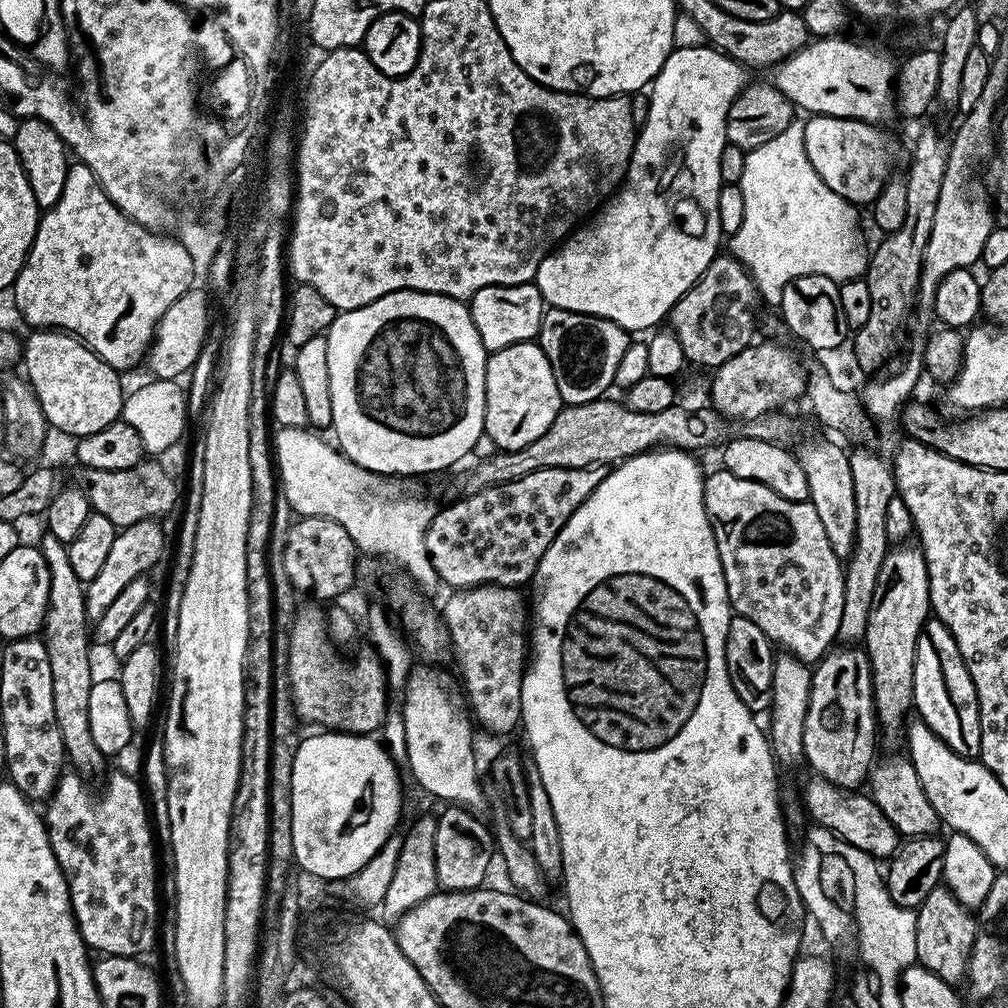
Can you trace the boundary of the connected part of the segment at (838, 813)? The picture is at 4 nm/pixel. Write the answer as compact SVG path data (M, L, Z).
M811 775L802 792L802 806L805 813L819 826L839 835L846 843L866 852L877 860L888 860L895 855L902 840L871 795L853 789L845 789L826 782L821 776Z

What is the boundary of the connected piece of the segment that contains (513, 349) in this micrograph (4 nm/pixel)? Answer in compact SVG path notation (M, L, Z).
M529 342L506 346L489 355L486 366L484 431L487 439L490 438L496 443L497 449L509 452L510 450L522 450L522 446L530 446L530 442L542 438L542 434L546 434L546 430L550 430L550 422L554 422L561 407L562 401L558 394L558 382L554 378L554 370L539 343Z

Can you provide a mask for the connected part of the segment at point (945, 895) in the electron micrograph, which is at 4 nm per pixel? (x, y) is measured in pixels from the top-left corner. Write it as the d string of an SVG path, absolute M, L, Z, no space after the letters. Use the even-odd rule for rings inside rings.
M938 886L930 890L930 894L926 894L926 898L915 911L917 961L923 968L930 970L930 974L938 974L942 982L953 986L963 985L968 974L968 959L976 937L977 917L955 897L947 886Z

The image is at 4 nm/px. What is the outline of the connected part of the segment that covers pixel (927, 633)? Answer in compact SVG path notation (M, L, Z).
M935 618L924 621L924 629L918 638L912 702L915 715L926 726L930 726L930 730L934 730L934 734L938 734L938 738L942 738L942 742L954 750L954 754L967 760L979 757L982 726L978 694L974 690L970 670L966 670L966 662L962 654L958 654L958 642L954 642L954 634L950 634L944 623Z

